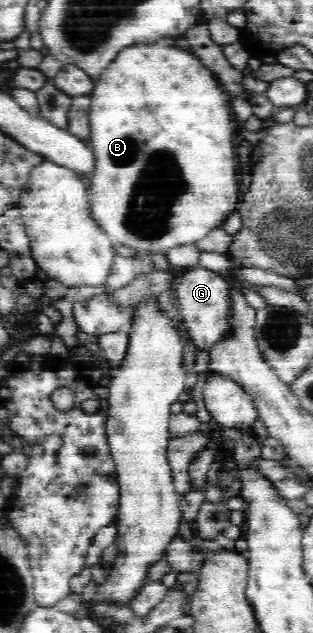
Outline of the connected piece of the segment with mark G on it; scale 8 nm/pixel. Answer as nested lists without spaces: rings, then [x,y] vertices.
[[[199,264],[187,267],[187,271],[183,273],[181,281],[177,287],[177,301],[179,305],[173,307],[173,303],[165,305],[165,319],[168,323],[175,325],[183,325],[187,329],[187,335],[193,339],[193,343],[197,347],[201,347],[203,351],[211,349],[221,337],[233,337],[236,335],[236,327],[233,315],[234,297],[233,290],[230,289],[229,280],[215,271],[209,271],[206,267]]]

